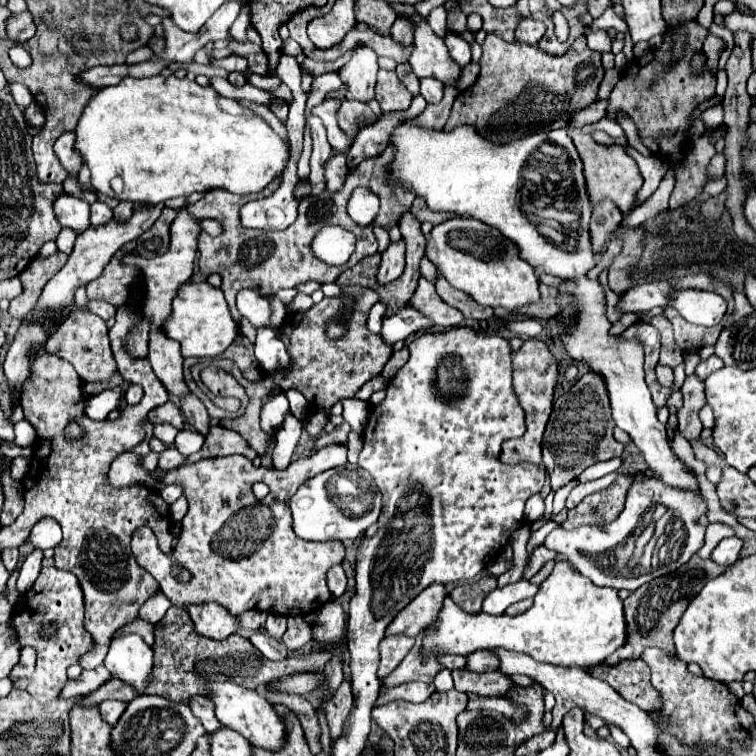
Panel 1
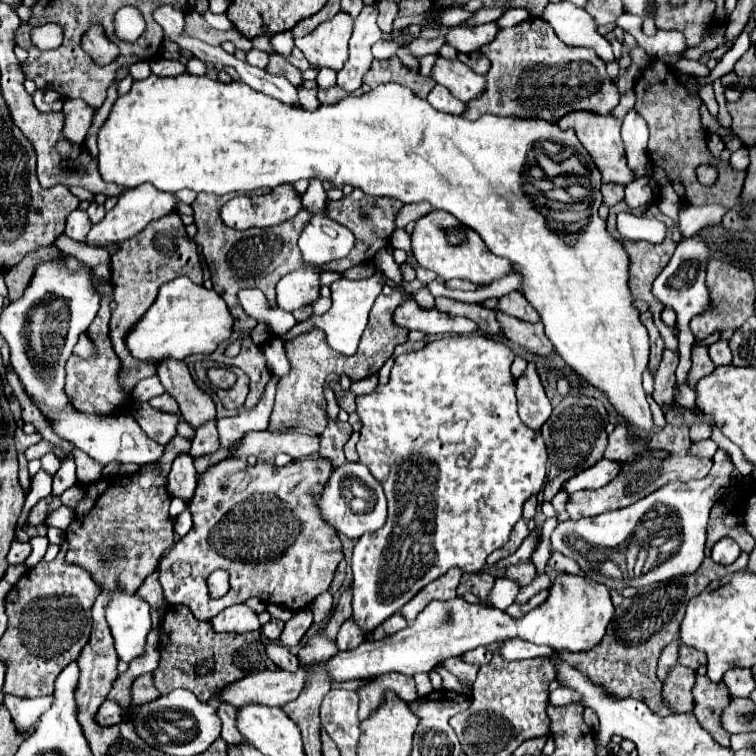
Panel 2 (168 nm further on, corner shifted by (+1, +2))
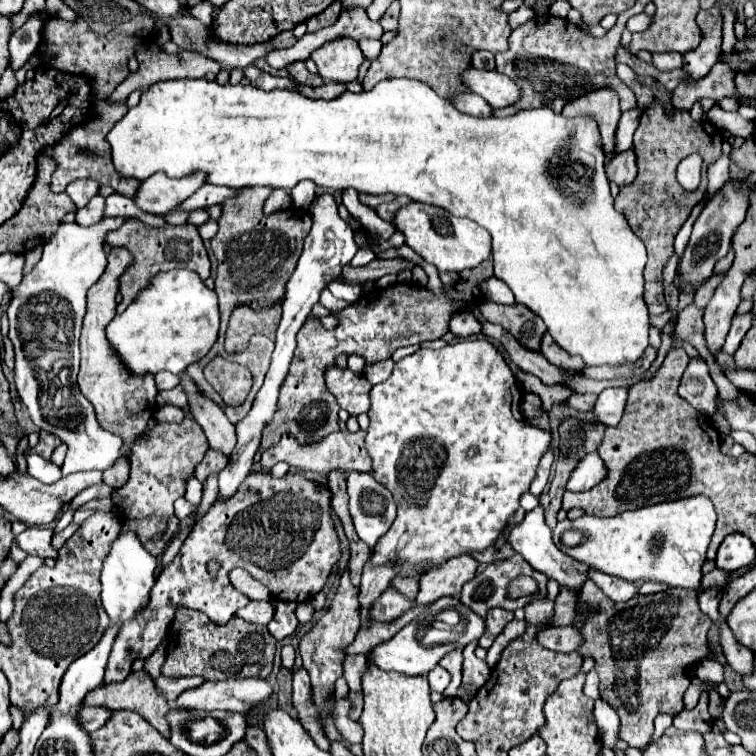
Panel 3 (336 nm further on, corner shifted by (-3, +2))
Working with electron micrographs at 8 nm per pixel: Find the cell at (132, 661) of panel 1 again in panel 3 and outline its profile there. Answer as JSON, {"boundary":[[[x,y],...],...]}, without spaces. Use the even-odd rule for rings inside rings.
{"boundary":[[[120,532],[112,544],[110,554],[104,560],[102,568],[102,606],[112,622],[124,624],[134,620],[148,604],[150,604],[150,590],[156,582],[156,558],[150,556],[140,540],[136,540],[134,532]]]}

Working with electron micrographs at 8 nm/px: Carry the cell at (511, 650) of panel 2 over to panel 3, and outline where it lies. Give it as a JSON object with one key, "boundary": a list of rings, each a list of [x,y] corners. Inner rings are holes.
{"boundary":[[[570,626],[546,628],[536,634],[536,642],[554,652],[574,652],[580,646],[582,636],[580,636],[580,632],[576,632]]]}

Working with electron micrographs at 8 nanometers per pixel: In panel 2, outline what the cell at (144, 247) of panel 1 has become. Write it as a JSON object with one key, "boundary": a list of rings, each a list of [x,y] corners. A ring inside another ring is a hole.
{"boundary":[[[170,212],[168,216],[148,224],[148,228],[144,228],[144,232],[140,232],[138,236],[120,242],[118,250],[110,258],[110,270],[116,302],[110,318],[110,338],[116,354],[122,360],[128,360],[128,372],[120,372],[120,382],[124,390],[130,392],[138,380],[154,376],[156,368],[152,368],[152,364],[140,364],[138,360],[132,360],[132,356],[128,356],[128,350],[124,348],[124,332],[132,328],[132,324],[136,324],[136,320],[140,320],[140,316],[144,316],[144,312],[152,306],[160,284],[174,280],[176,276],[188,276],[192,282],[202,284],[202,266],[196,244],[186,234],[186,226],[182,224],[178,214]],[[132,364],[136,364],[136,374],[132,374]]]}

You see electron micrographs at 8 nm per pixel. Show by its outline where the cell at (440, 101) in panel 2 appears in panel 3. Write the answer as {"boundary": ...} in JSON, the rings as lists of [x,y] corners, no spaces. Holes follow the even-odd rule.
{"boundary":[[[466,92],[466,94],[454,94],[450,96],[450,102],[464,114],[470,114],[470,116],[490,116],[492,114],[492,108],[490,104],[484,102],[484,98],[472,94],[472,92]]]}

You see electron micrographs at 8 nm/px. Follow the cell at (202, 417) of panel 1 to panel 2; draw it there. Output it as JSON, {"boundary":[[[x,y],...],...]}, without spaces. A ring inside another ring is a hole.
{"boundary":[[[206,424],[204,428],[196,428],[196,436],[192,440],[192,448],[190,448],[190,456],[192,458],[200,458],[206,454],[212,454],[220,448],[218,444],[218,432],[214,424]]]}

